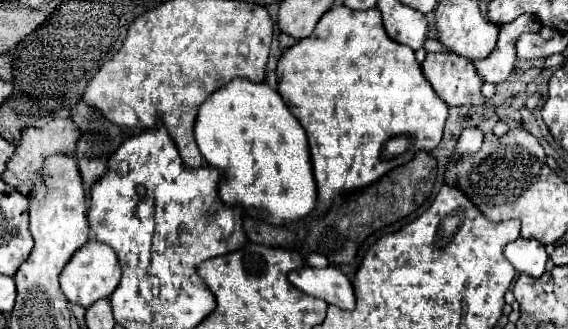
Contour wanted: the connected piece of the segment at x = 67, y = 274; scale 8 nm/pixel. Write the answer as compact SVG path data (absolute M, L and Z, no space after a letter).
M90 240L86 246L82 246L60 274L60 286L64 296L68 298L68 302L80 304L82 308L92 306L96 300L108 298L116 290L118 282L120 282L120 264L114 250L96 240Z

